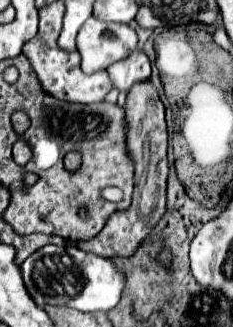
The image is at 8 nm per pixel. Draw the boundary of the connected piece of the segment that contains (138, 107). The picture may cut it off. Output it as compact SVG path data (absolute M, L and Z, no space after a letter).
M151 79L135 83L127 93L127 121L129 121L129 151L135 159L135 195L127 211L115 213L103 231L91 241L79 241L79 249L103 255L103 257L131 257L143 243L143 239L155 229L159 219L167 209L167 125L165 125L165 107L159 99L159 93Z

